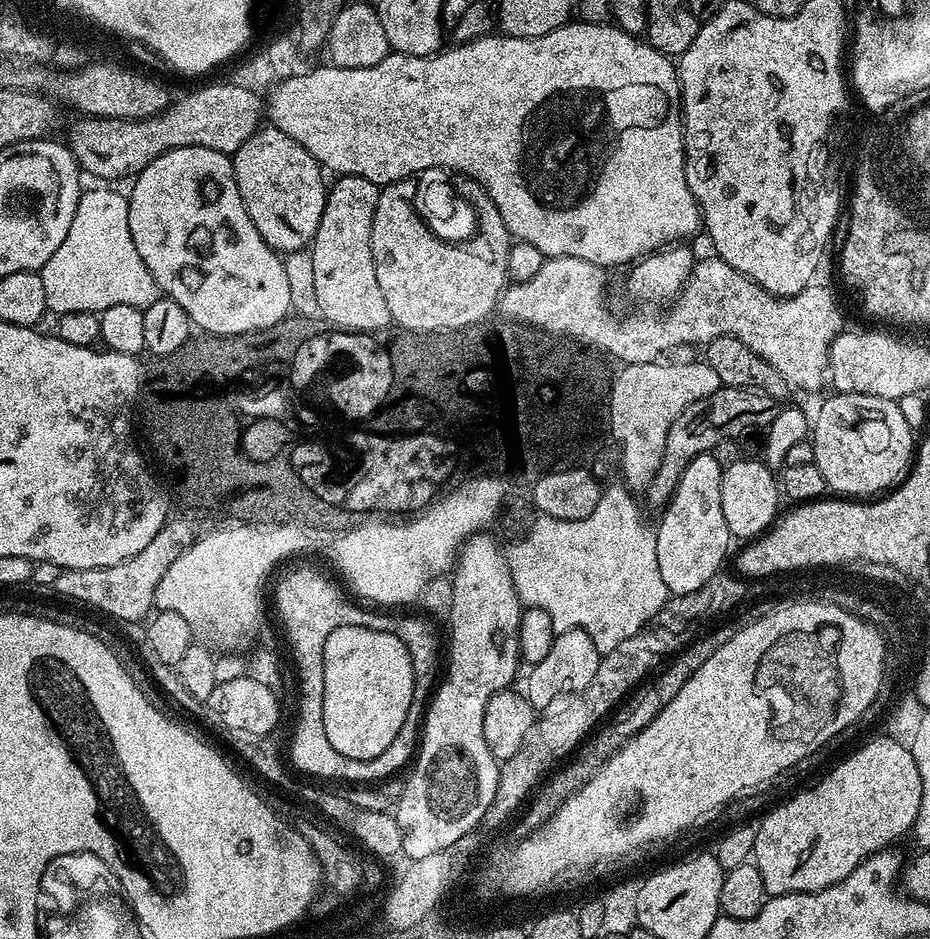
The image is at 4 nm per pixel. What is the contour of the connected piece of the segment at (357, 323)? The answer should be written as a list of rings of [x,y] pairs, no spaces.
[[[340,176],[333,179],[327,189],[325,209],[322,210],[321,221],[318,222],[310,251],[314,262],[314,282],[310,295],[316,299],[316,308],[325,316],[327,323],[333,328],[342,328],[350,332],[383,333],[384,327],[392,324],[390,306],[386,306],[386,298],[382,298],[382,286],[378,286],[378,274],[374,270],[374,254],[372,253],[372,227],[374,226],[374,210],[378,206],[381,185],[357,176]]]

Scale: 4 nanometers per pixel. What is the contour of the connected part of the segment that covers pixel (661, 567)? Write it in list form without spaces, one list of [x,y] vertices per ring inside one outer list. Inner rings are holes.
[[[698,454],[684,467],[676,489],[666,501],[668,509],[660,524],[655,525],[658,570],[673,596],[698,590],[698,586],[710,582],[712,575],[725,567],[730,533],[726,517],[722,515],[723,473],[724,468],[716,454]]]

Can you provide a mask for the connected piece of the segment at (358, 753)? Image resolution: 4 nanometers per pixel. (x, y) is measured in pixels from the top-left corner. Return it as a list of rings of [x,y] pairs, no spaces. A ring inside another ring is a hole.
[[[338,626],[326,638],[324,655],[324,701],[322,702],[322,726],[326,726],[326,738],[338,754],[350,759],[373,760],[398,738],[398,730],[410,714],[412,695],[418,691],[418,677],[411,666],[406,646],[390,633],[362,626]]]

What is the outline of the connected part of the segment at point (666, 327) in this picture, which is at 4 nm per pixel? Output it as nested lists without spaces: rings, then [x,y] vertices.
[[[549,256],[538,269],[538,274],[526,282],[512,282],[500,293],[498,312],[505,320],[518,324],[529,324],[532,328],[543,331],[546,328],[556,328],[556,332],[576,332],[576,336],[588,336],[588,340],[596,340],[596,344],[605,344],[610,352],[609,357],[620,359],[621,365],[650,364],[661,359],[663,352],[671,348],[680,348],[683,344],[700,344],[706,346],[714,338],[733,336],[738,338],[754,354],[761,356],[782,378],[787,380],[793,389],[801,388],[804,392],[816,392],[829,379],[828,355],[832,349],[834,338],[839,336],[845,327],[840,317],[840,308],[828,288],[823,288],[819,282],[813,282],[793,296],[775,296],[762,286],[755,284],[746,274],[734,270],[719,258],[711,258],[693,263],[688,281],[680,291],[680,295],[671,301],[668,313],[660,316],[628,316],[625,320],[615,320],[604,305],[605,269],[594,262],[586,262],[582,258],[562,258]]]

